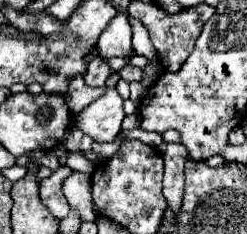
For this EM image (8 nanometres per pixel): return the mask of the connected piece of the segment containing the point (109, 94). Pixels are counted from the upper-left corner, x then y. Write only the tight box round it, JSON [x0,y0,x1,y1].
[76,73,124,143]

